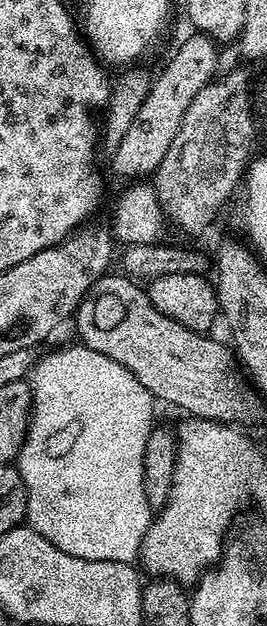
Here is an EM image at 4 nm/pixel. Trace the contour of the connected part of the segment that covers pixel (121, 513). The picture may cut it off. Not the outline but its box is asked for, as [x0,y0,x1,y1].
[18,343,154,563]

